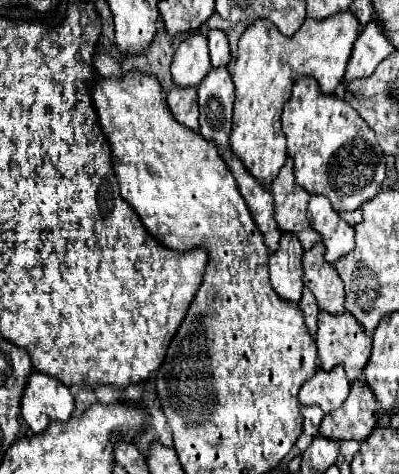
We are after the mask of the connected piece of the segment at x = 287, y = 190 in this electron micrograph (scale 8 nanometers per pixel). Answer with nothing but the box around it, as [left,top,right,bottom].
[271,157,321,249]

